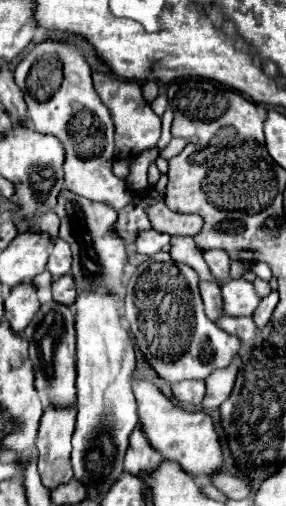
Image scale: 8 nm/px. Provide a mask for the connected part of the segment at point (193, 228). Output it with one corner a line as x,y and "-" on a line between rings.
146,197
148,201
148,219
156,231
164,231
168,235
196,235
202,227
202,217
198,215
182,215
170,211
162,199

